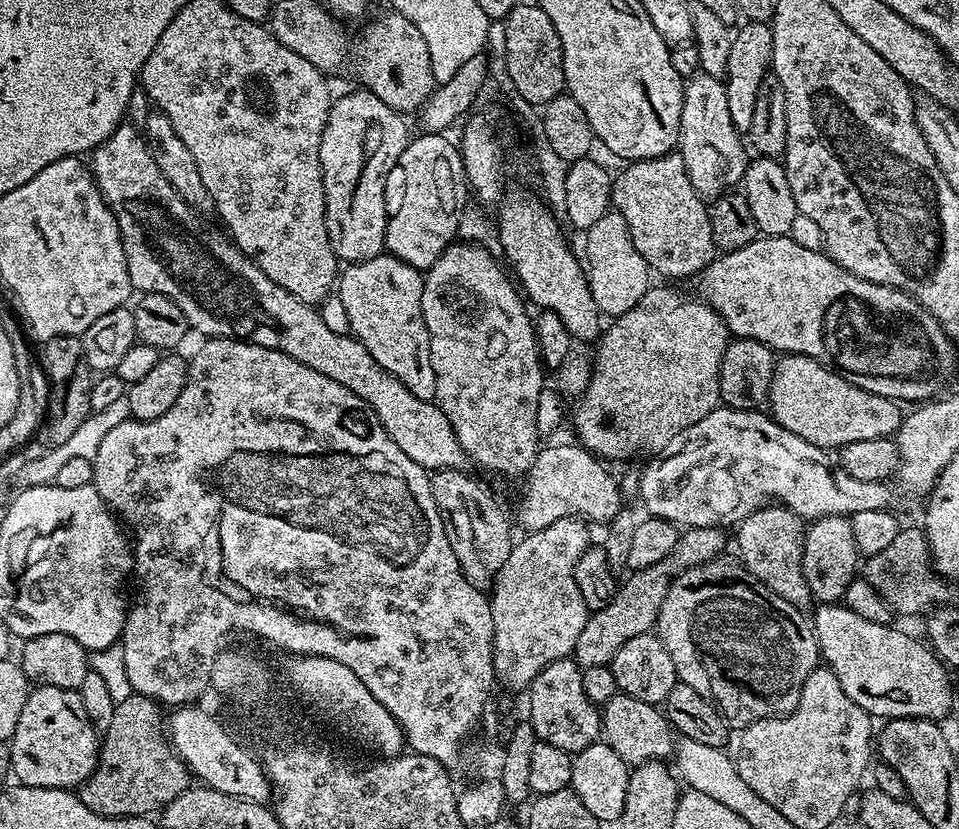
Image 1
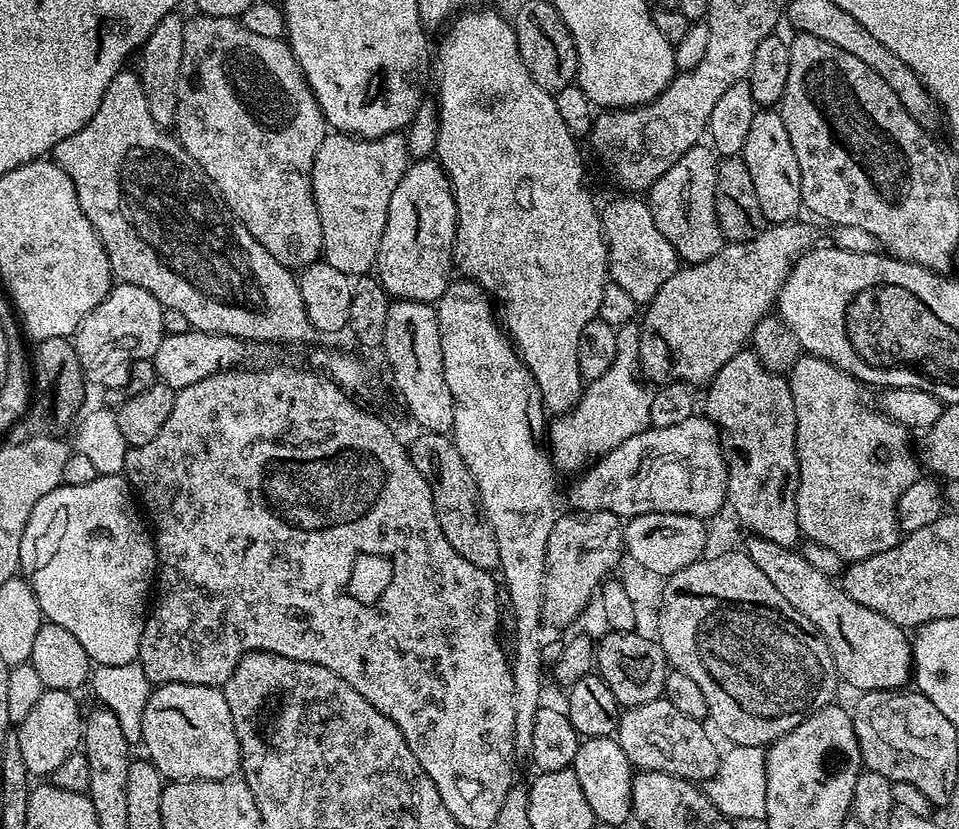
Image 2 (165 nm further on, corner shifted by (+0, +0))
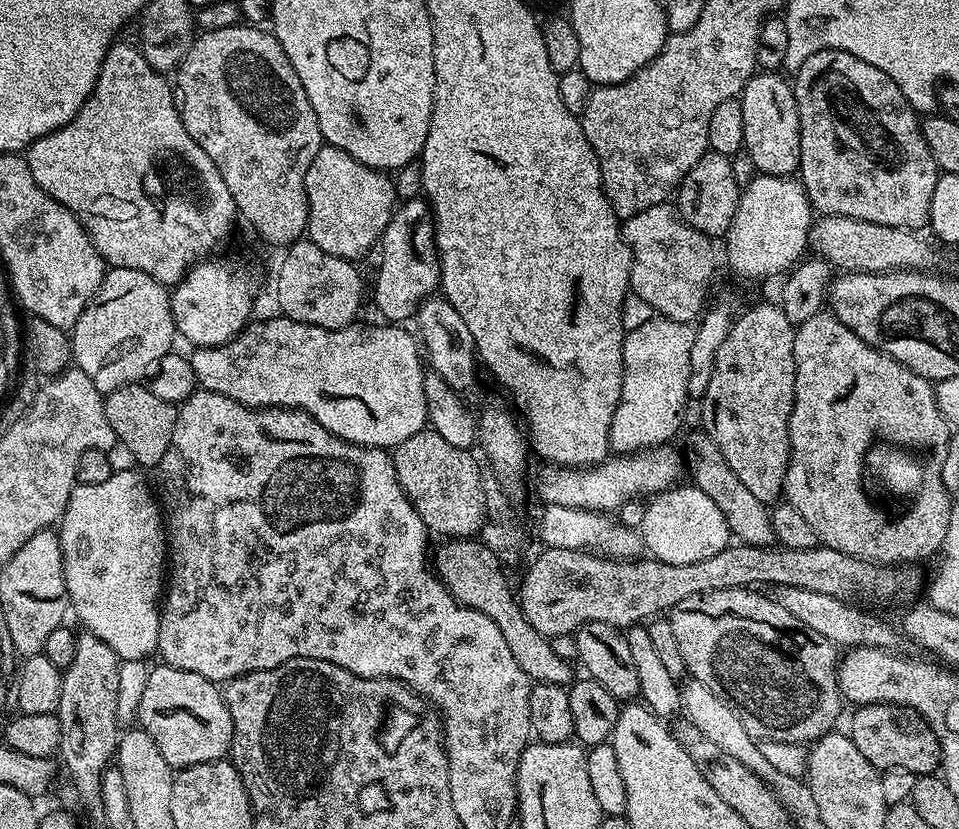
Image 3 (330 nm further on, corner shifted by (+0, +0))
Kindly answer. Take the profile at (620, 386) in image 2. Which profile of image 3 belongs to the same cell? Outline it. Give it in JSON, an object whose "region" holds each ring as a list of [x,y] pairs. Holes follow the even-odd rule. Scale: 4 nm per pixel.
{"region":[[[653,316],[650,322],[625,333],[623,342],[623,382],[619,404],[611,418],[609,447],[619,455],[635,453],[643,449],[669,443],[680,428],[684,418],[686,400],[689,401],[690,353],[695,338],[692,324],[674,322],[661,316]]]}

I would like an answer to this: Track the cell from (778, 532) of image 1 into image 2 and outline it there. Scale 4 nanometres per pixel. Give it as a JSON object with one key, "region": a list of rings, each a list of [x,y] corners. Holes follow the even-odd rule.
{"region":[[[741,350],[706,386],[703,415],[719,428],[728,468],[727,503],[749,533],[783,548],[801,543],[796,509],[798,458],[794,398],[781,373],[766,370],[751,350]]]}

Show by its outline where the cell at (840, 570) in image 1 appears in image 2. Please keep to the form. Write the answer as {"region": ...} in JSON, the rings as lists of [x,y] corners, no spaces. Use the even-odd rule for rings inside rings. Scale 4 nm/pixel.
{"region":[[[801,354],[794,362],[792,371],[787,373],[786,379],[790,386],[790,394],[794,398],[794,418],[796,419],[796,457],[798,458],[798,490],[796,491],[796,509],[798,510],[798,526],[800,535],[805,541],[820,543],[822,546],[834,550],[841,561],[851,562],[854,560],[865,560],[874,554],[882,554],[886,550],[896,547],[897,537],[892,537],[888,532],[896,532],[898,525],[896,523],[896,507],[898,498],[902,498],[902,490],[910,486],[921,475],[922,468],[914,455],[914,448],[908,445],[909,429],[904,425],[891,420],[888,415],[872,408],[868,404],[863,404],[865,389],[859,380],[855,380],[850,374],[838,370],[830,361],[823,360],[817,356]]]}

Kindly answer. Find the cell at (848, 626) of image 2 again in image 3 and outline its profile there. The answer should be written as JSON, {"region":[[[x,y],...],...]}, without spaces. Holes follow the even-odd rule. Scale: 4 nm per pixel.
{"region":[[[697,430],[690,433],[688,441],[685,442],[684,448],[682,447],[682,456],[686,461],[687,471],[688,468],[692,471],[693,487],[713,498],[714,504],[726,518],[731,535],[739,543],[767,548],[775,541],[769,505],[763,504],[758,498],[754,498],[754,494],[750,494],[750,490],[746,490],[746,485],[739,480],[738,474],[734,474],[734,470],[730,470],[726,458],[722,458],[722,450],[718,450],[718,446],[708,437],[707,432]]]}

